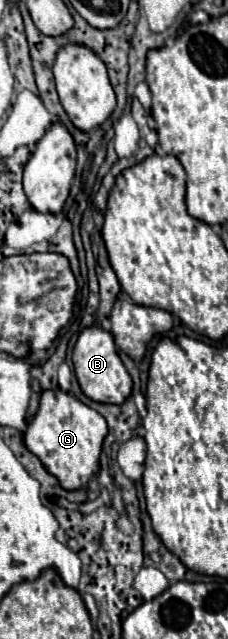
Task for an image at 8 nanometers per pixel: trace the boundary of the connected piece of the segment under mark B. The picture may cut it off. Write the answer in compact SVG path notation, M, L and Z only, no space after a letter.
M88 327L80 333L74 345L72 363L74 363L74 373L80 383L80 389L88 399L98 403L114 403L114 405L122 405L128 399L132 391L132 379L116 353L114 337L102 327Z

